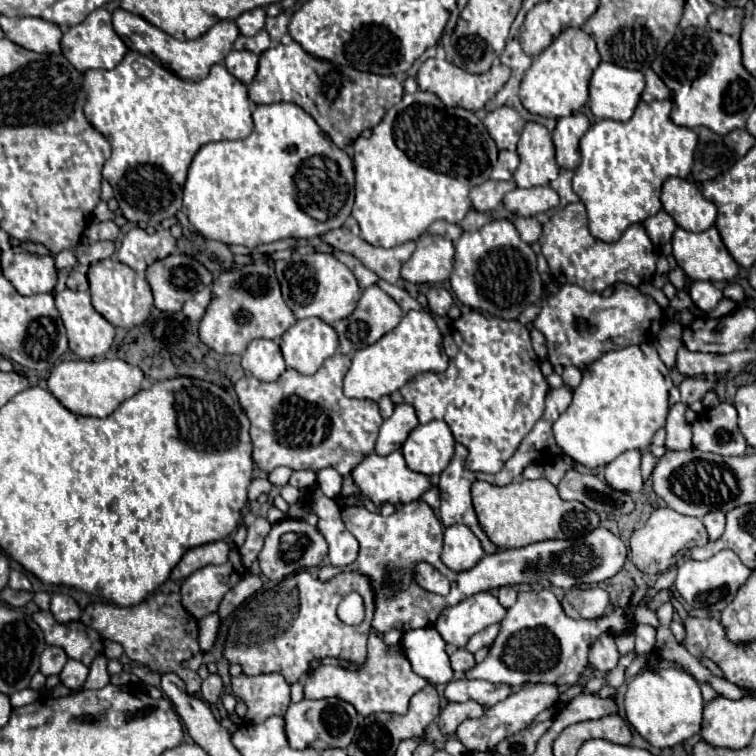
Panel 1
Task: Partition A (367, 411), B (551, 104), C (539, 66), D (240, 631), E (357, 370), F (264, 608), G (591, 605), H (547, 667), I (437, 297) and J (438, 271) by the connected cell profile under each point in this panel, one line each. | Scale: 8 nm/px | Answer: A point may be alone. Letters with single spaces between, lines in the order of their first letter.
A
B C
D F
E
G
H
I
J

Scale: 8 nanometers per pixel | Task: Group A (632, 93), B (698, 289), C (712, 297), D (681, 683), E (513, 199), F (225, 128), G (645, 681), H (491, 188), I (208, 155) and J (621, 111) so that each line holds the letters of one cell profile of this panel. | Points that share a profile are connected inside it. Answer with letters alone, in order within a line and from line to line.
A J
B C
D G
E
F
H
I

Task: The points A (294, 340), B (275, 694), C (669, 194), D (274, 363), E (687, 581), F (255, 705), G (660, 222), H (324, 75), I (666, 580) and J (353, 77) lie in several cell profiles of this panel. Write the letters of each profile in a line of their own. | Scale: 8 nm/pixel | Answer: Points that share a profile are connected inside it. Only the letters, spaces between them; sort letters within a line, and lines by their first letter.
A
B F
C
D
E
G
H J
I

